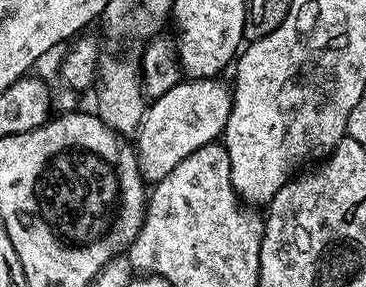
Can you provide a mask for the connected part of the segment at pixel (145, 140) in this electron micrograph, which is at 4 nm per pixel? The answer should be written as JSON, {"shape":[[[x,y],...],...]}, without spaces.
{"shape":[[[181,79],[177,81],[170,91],[155,98],[144,110],[144,124],[135,134],[136,163],[140,166],[140,175],[145,182],[155,183],[166,179],[186,155],[198,151],[198,147],[206,147],[213,144],[223,134],[228,116],[232,110],[232,89],[224,86],[220,79]]]}

